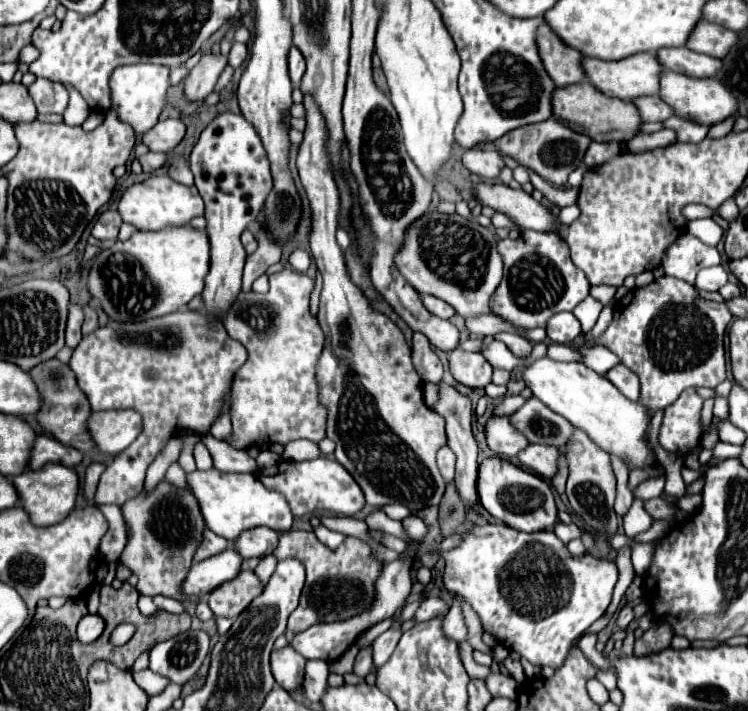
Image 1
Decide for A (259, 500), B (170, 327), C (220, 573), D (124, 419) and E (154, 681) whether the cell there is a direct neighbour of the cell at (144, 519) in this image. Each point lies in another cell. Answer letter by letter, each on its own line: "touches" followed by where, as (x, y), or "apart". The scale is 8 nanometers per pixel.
A: touches (198, 506)
B: touches (131, 498)
C: touches (183, 582)
D: apart
E: apart

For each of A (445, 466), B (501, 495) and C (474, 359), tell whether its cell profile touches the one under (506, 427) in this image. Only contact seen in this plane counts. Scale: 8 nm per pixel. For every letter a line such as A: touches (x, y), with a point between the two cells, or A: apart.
A: apart
B: touches (504, 459)
C: apart

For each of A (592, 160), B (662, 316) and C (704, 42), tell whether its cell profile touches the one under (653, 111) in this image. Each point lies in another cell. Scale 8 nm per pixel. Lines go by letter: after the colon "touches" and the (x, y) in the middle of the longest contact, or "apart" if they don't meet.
A: apart
B: apart
C: apart

